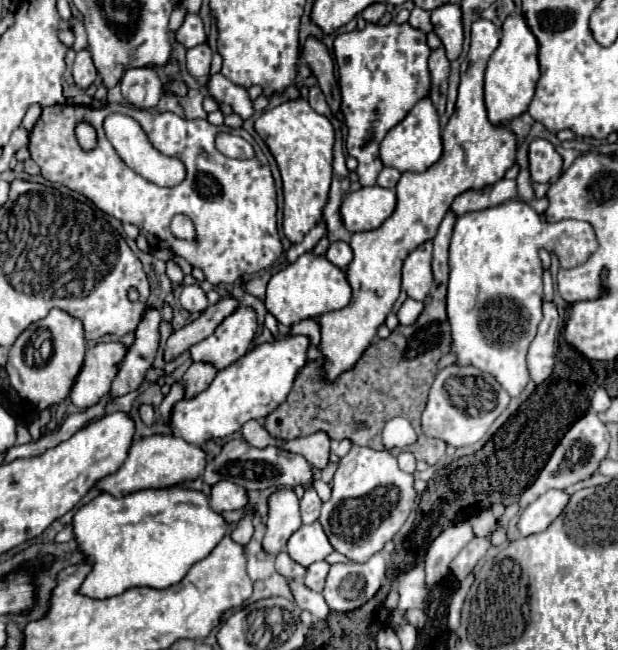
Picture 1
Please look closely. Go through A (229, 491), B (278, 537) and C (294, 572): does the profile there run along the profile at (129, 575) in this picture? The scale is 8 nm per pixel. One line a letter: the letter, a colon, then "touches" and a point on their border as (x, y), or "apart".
A: touches (212, 506)
B: apart
C: apart

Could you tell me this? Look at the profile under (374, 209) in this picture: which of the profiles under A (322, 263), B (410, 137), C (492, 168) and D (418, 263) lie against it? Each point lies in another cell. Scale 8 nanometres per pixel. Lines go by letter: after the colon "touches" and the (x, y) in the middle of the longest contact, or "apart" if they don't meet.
A: apart
B: apart
C: touches (384, 220)
D: apart

